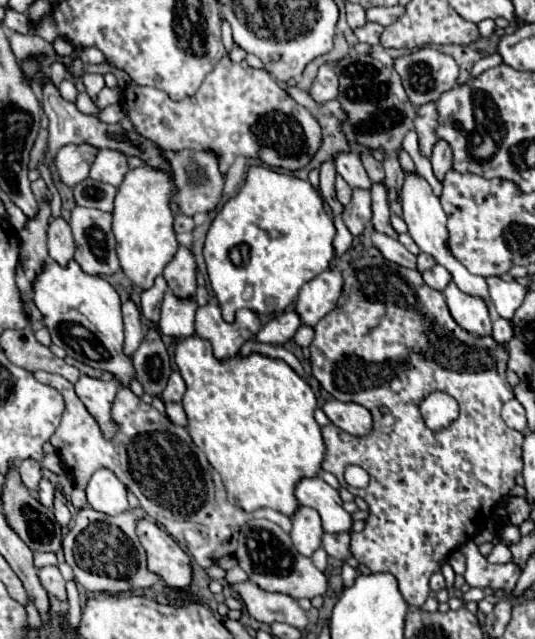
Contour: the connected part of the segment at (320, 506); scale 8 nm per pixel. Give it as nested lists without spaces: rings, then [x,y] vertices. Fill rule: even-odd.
[[[301,478],[295,486],[295,498],[299,500],[299,504],[311,506],[321,514],[325,532],[337,534],[351,530],[351,514],[343,510],[343,502],[337,490],[331,488],[323,478]]]

